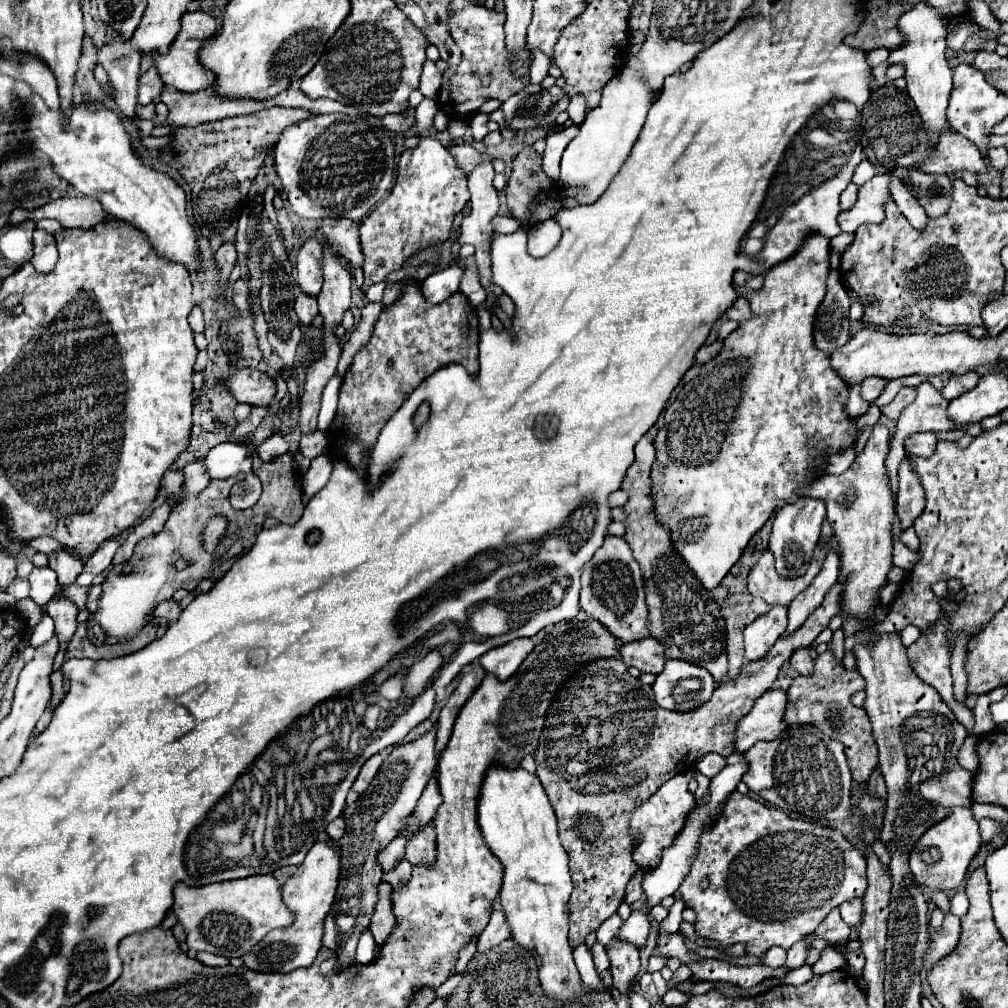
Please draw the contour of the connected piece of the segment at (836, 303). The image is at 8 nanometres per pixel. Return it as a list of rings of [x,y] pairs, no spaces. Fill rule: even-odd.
[[[836,269],[828,275],[828,291],[824,301],[820,303],[816,311],[814,321],[814,345],[828,353],[836,347],[842,347],[850,339],[848,331],[848,309],[852,305],[852,299],[844,291],[844,285],[840,283],[840,273]]]

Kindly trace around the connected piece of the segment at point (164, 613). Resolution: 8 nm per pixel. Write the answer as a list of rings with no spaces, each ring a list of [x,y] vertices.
[[[174,599],[158,603],[158,607],[154,609],[154,617],[164,617],[164,619],[168,619],[170,623],[174,623],[174,621],[180,617],[180,613],[182,613],[182,607],[180,607],[180,603],[174,601]]]

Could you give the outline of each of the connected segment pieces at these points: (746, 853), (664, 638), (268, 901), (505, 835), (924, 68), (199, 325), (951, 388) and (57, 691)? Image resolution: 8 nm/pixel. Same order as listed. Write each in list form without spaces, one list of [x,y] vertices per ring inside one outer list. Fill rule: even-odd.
[[[734,791],[716,823],[700,835],[698,851],[678,891],[698,915],[698,923],[694,925],[698,937],[714,939],[720,945],[742,943],[748,955],[760,957],[772,945],[790,949],[796,941],[810,935],[830,909],[864,895],[864,887],[866,859],[840,831],[794,819],[776,807],[766,807],[766,803]],[[702,877],[710,879],[706,889],[698,887]]]
[[[646,433],[636,443],[636,459],[630,465],[620,489],[628,493],[628,501],[624,503],[626,511],[626,533],[628,541],[642,577],[644,577],[644,593],[650,621],[650,635],[664,645],[664,653],[670,659],[682,659],[704,667],[716,681],[728,671],[726,659],[726,643],[724,643],[724,617],[716,607],[712,593],[700,587],[700,581],[690,575],[688,567],[682,567],[680,557],[674,553],[670,545],[670,535],[660,527],[654,515],[652,499],[650,499],[650,467],[654,463],[654,445],[652,435]]]
[[[252,875],[202,887],[176,883],[174,905],[170,911],[184,927],[190,949],[224,955],[228,959],[248,953],[268,931],[292,923],[292,913],[286,909],[280,885],[272,875]]]
[[[490,767],[480,789],[478,825],[490,851],[504,865],[500,905],[512,931],[510,939],[524,949],[526,937],[532,939],[532,949],[538,957],[538,979],[546,997],[560,1003],[582,999],[584,985],[568,945],[572,893],[568,853],[558,839],[556,815],[538,777],[522,767]]]
[[[920,1],[898,19],[898,31],[904,43],[890,51],[890,63],[902,63],[906,69],[908,95],[918,107],[918,113],[930,133],[930,143],[936,143],[936,135],[948,127],[946,107],[952,91],[952,69],[946,61],[946,25],[948,19],[936,11],[936,7]]]
[[[196,305],[188,317],[190,321],[190,327],[194,333],[204,333],[204,317],[202,317],[202,309]]]
[[[968,371],[968,373],[962,373],[962,375],[950,375],[950,379],[946,381],[946,385],[942,389],[942,395],[948,401],[952,401],[952,399],[960,397],[962,393],[974,389],[978,379],[980,379],[980,375],[976,371]]]
[[[61,668],[56,669],[51,675],[50,675],[50,682],[52,686],[52,704],[51,704],[51,710],[50,714],[53,715],[54,709],[59,704],[61,699],[63,698],[62,693],[63,691],[63,676],[62,672],[60,671]]]

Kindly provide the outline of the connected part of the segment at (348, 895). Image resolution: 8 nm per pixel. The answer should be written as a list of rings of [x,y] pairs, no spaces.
[[[436,725],[426,731],[424,735],[418,735],[414,741],[410,743],[402,743],[398,747],[392,749],[392,753],[384,759],[382,767],[378,769],[376,777],[372,779],[372,783],[368,785],[368,789],[352,803],[344,809],[342,817],[346,821],[346,831],[340,839],[340,881],[338,881],[338,889],[336,889],[336,899],[332,905],[332,911],[328,913],[326,921],[324,921],[324,947],[328,947],[330,951],[336,951],[340,955],[340,959],[344,959],[344,963],[354,963],[354,951],[356,951],[356,943],[358,943],[358,935],[360,935],[360,927],[368,927],[370,923],[370,915],[372,915],[372,907],[378,901],[376,899],[376,887],[380,883],[382,877],[382,869],[376,863],[376,853],[384,849],[384,845],[388,845],[394,837],[396,831],[400,829],[400,823],[404,821],[406,815],[410,815],[422,795],[422,791],[426,789],[428,781],[432,779],[434,771],[436,771]]]

